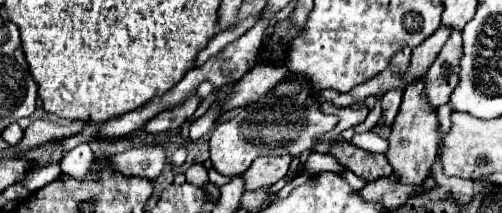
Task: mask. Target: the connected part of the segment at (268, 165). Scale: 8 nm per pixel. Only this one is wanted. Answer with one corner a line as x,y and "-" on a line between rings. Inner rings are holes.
281,155
281,157
257,157
251,167
247,169
245,177
245,187
247,189
257,189
265,185
277,183
289,169
291,155

